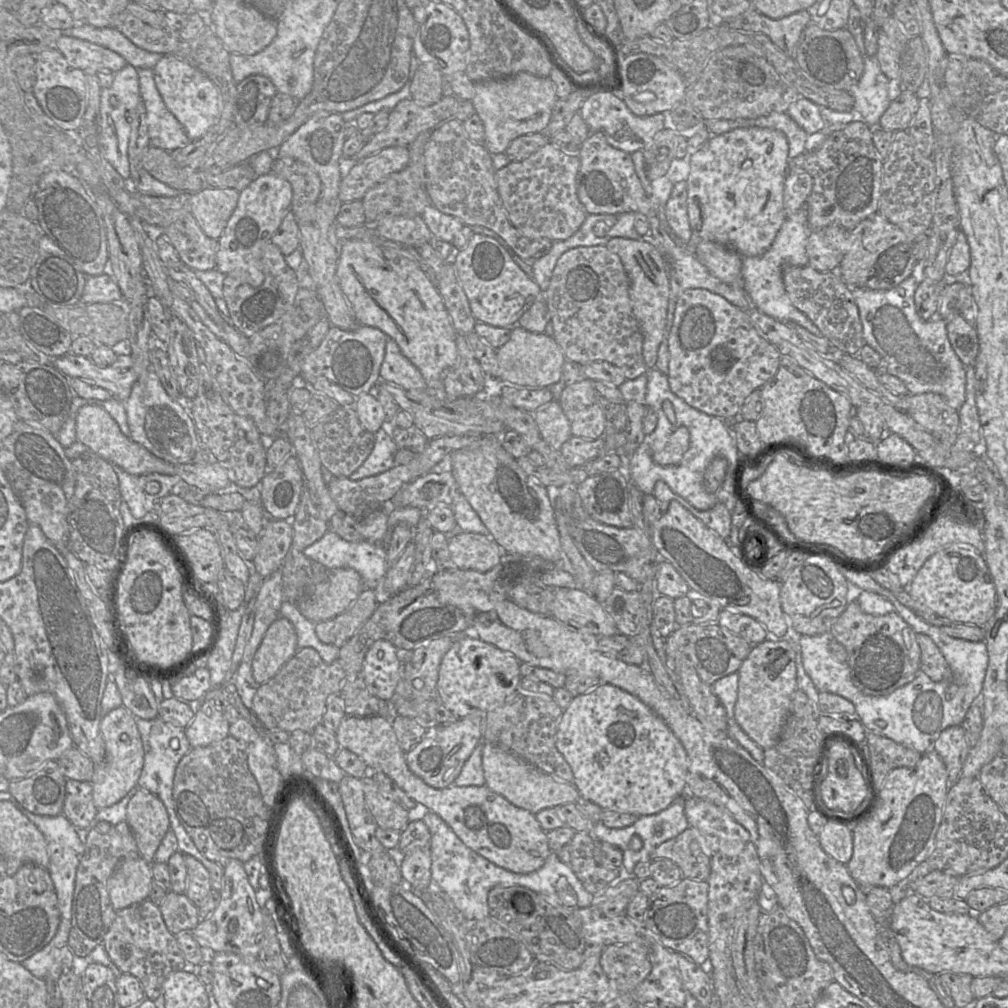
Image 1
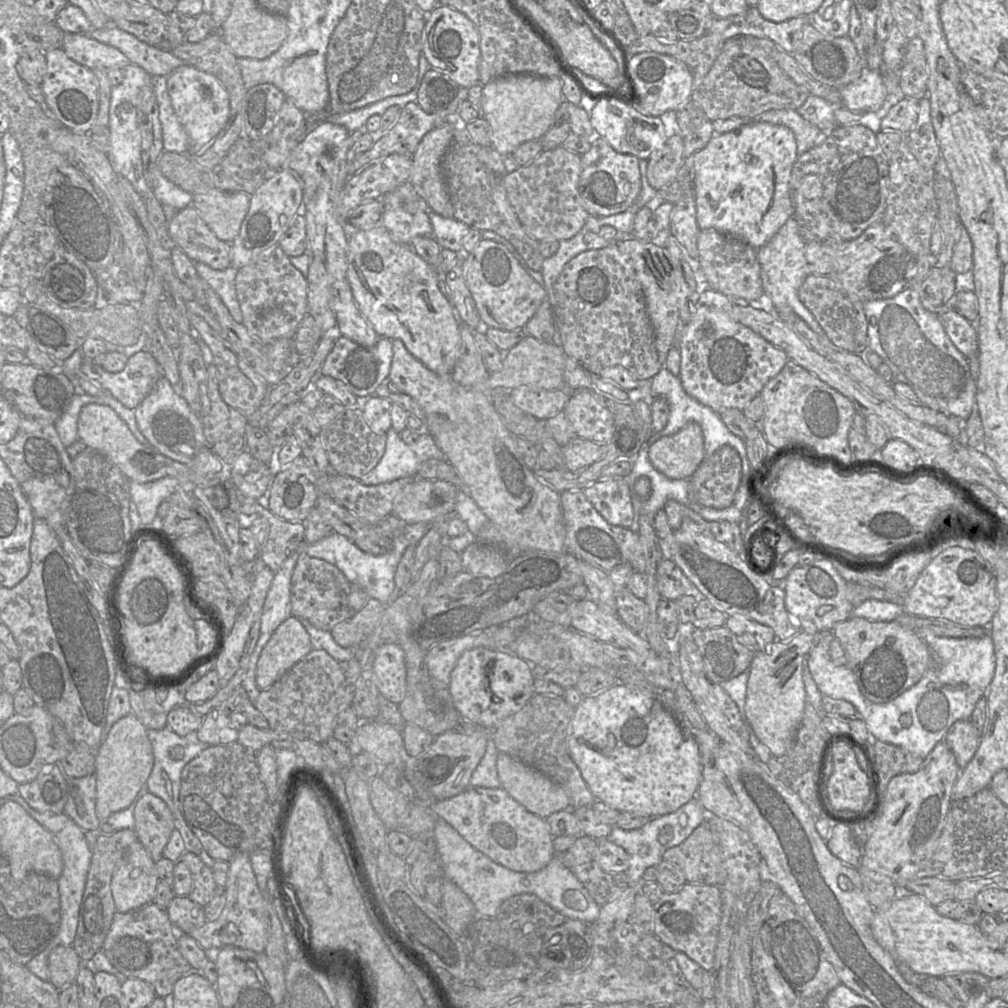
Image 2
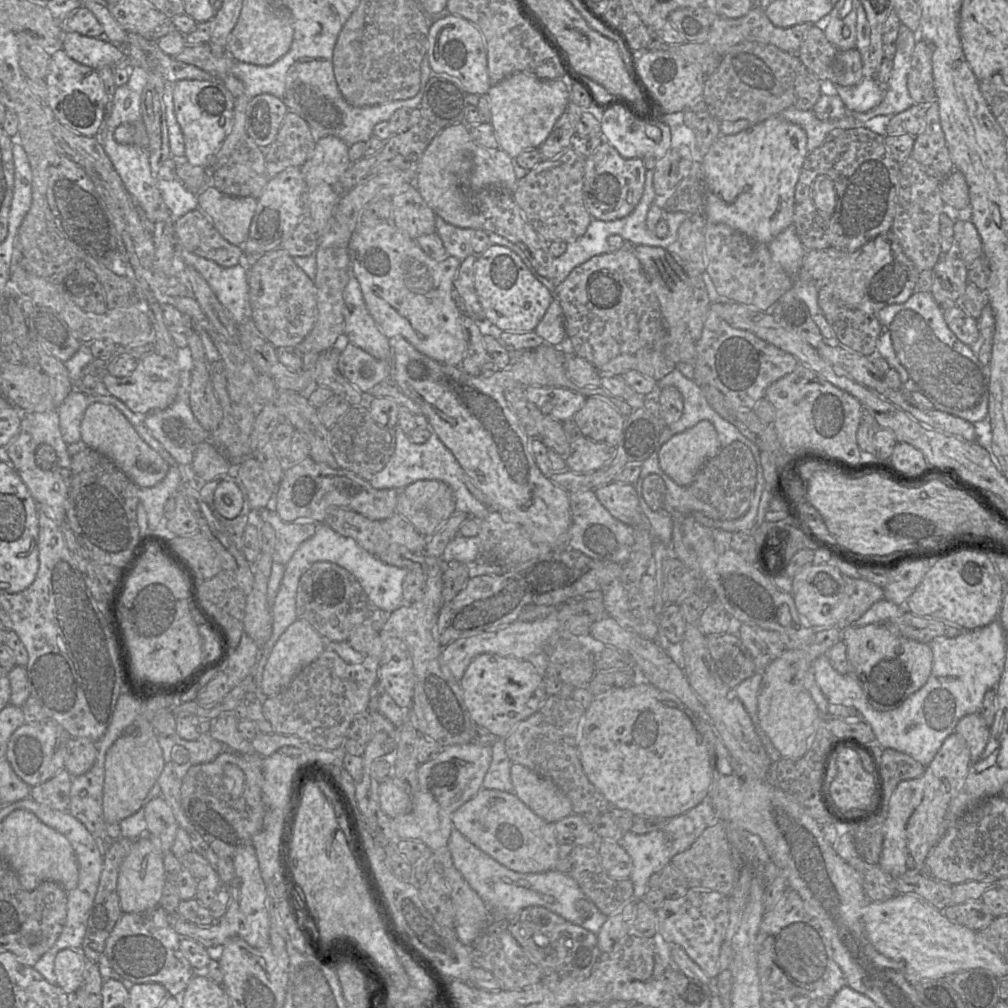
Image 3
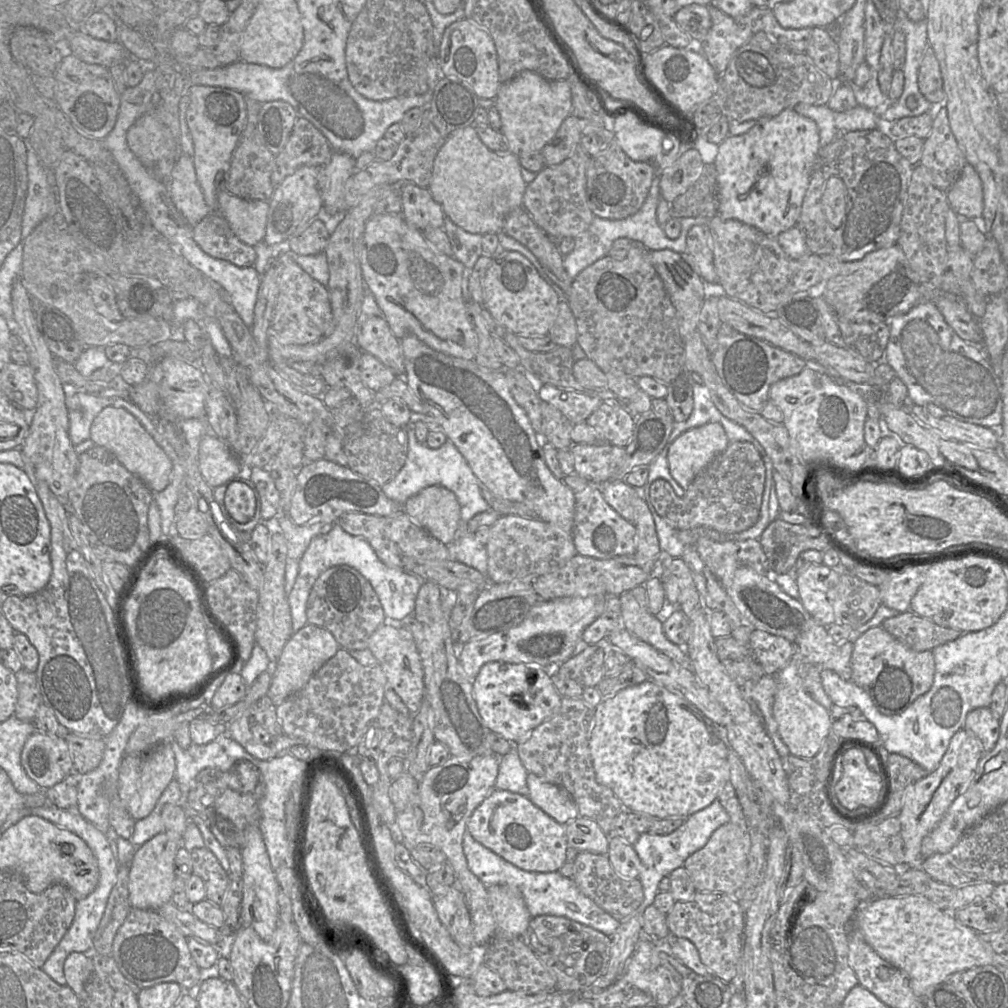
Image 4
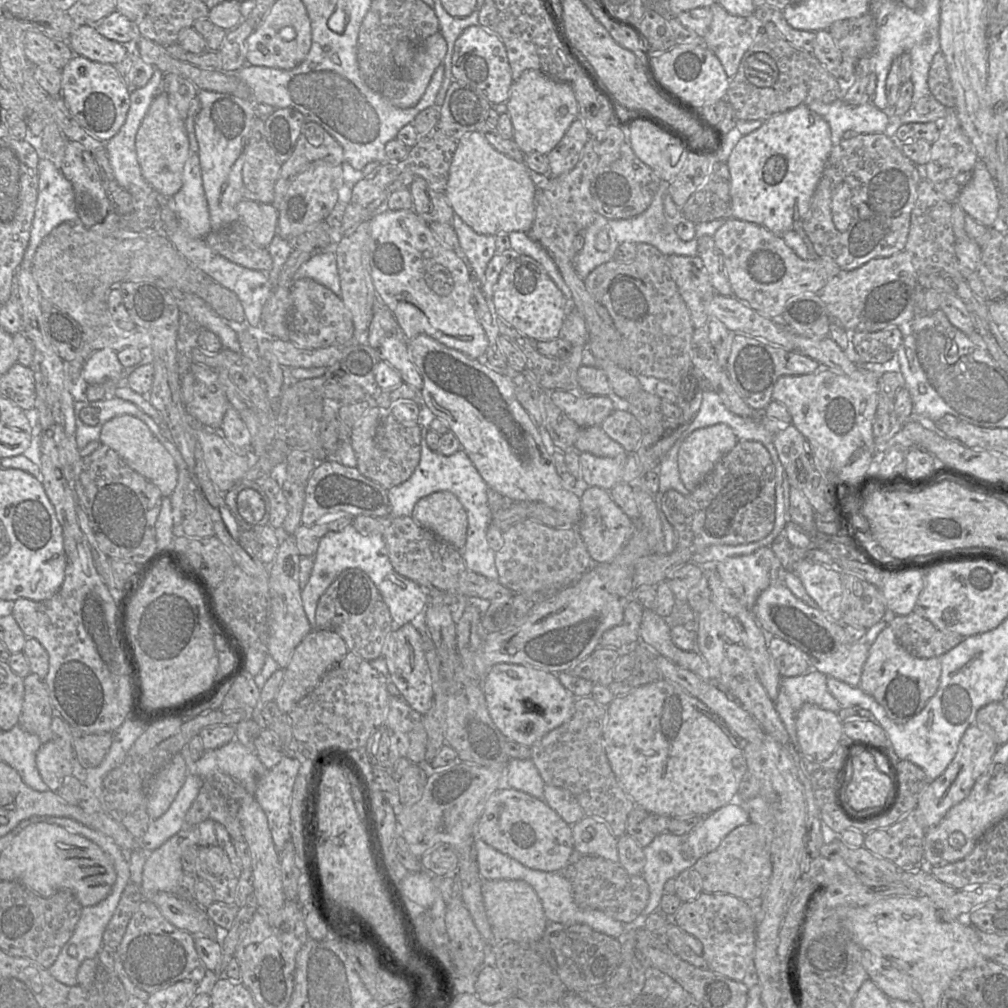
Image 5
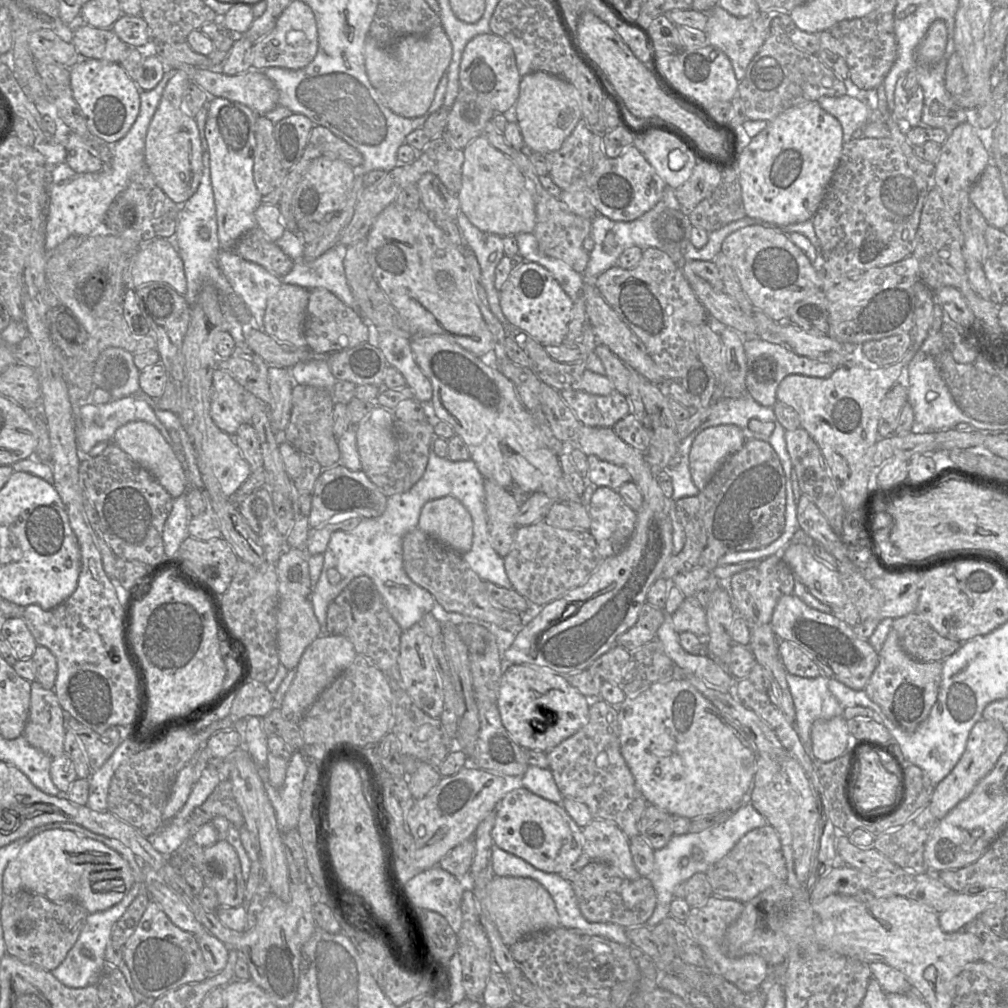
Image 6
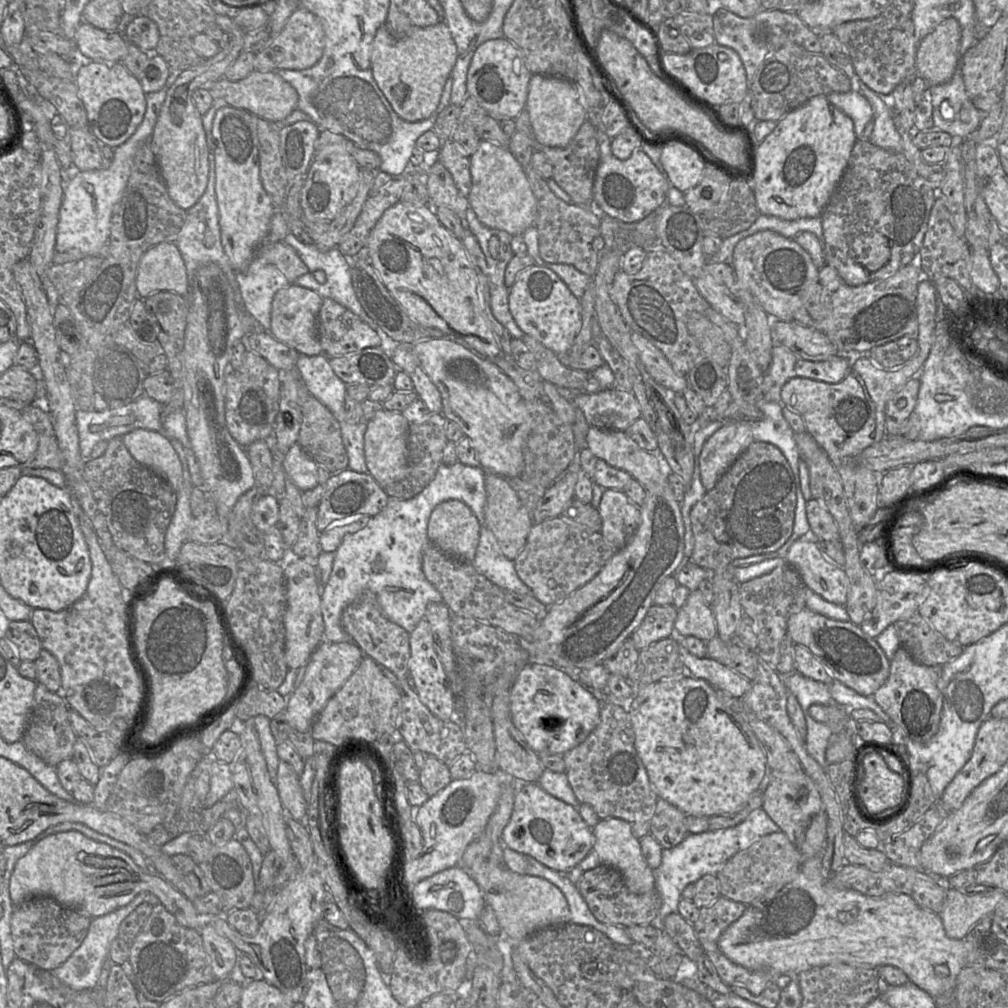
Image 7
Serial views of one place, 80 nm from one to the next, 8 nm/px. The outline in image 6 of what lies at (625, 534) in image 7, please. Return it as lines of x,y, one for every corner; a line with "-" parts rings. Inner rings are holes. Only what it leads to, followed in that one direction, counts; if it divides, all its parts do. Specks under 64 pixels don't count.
598,487
592,494
587,509
591,518
589,532
596,540
599,553
606,559
620,551
631,538
638,519
617,490

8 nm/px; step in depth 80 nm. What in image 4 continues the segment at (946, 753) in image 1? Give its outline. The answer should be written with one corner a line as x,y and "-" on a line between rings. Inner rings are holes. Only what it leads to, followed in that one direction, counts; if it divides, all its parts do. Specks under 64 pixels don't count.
989,707
970,711
962,729
973,732
983,743
985,752
992,750
998,740
1000,719
995,718

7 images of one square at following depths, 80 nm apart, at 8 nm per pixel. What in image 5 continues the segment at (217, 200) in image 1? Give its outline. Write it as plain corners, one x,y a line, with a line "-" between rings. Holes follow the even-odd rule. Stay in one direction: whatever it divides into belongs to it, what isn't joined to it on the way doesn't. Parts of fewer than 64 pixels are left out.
242,200
236,206
239,221
253,236
254,242
267,248
277,235
278,211
272,204

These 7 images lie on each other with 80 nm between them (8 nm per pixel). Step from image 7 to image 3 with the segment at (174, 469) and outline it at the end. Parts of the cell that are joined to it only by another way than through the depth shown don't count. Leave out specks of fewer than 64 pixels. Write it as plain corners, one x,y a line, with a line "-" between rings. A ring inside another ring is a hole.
106,404
90,405
81,422
81,441
108,458
139,488
149,488
161,482
171,465
137,433
132,424
116,407

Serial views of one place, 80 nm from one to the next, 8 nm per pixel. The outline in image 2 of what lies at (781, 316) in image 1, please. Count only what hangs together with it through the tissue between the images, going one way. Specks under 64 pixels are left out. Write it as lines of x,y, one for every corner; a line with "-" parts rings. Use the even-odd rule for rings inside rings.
791,216
766,245
757,249
764,296
771,308
791,307
818,336
826,336
812,313
798,297
800,286
810,274
810,269
806,263
805,245
806,242
799,233
797,221
794,216

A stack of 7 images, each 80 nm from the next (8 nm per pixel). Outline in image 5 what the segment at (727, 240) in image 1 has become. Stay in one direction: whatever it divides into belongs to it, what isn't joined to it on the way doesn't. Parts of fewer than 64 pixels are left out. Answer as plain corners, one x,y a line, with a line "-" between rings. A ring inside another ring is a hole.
807,104
774,115
765,120
758,129
743,135
726,161
731,177
731,218
758,224
776,235
793,230
793,226
798,221
803,222
809,212
813,194
832,147
829,124
810,110

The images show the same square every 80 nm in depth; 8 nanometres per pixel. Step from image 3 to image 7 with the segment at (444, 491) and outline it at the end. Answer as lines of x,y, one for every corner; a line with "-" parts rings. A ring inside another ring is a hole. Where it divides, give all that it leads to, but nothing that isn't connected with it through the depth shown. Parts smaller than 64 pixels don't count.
448,500
432,511
428,536
443,553
471,564
479,544
480,524
468,505

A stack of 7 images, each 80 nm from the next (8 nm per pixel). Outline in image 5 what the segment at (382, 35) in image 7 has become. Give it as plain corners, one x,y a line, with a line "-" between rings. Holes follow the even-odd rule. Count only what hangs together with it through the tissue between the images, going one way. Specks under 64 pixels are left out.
440,32
415,44
405,92
402,96
390,99
390,103
400,109
415,107
427,90
434,72
443,63
446,53
447,42

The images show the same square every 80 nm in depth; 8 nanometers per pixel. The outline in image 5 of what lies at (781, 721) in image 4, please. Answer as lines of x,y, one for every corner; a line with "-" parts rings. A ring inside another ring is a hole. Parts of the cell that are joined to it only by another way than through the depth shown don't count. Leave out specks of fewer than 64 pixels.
805,703
796,716
800,752
811,760
827,760
844,737
843,721
837,713

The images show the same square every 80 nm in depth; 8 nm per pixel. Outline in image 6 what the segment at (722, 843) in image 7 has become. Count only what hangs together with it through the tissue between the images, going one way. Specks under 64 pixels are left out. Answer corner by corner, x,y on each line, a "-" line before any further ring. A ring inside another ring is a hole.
750,803
736,810
725,822
697,833
674,835
669,843
654,852
654,868
647,877
656,892
657,905
646,926
651,929
670,916
670,904
675,898
674,889
696,873
707,870
722,859
749,831
768,825
765,817

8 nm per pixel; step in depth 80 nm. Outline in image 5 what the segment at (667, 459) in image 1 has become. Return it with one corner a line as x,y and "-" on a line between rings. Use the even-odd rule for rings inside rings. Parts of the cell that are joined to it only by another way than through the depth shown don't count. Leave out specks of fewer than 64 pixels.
716,424
692,432
678,453
678,468
684,486
689,491
696,489
738,441
726,424

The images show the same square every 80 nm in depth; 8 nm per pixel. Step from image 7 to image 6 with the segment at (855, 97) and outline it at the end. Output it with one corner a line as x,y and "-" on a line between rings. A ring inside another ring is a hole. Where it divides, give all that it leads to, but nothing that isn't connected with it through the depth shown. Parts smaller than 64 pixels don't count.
844,95
821,97
818,104
841,124
844,143
853,139
853,133
872,119
872,110
861,100

